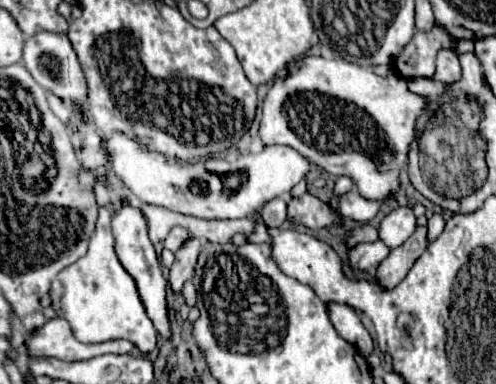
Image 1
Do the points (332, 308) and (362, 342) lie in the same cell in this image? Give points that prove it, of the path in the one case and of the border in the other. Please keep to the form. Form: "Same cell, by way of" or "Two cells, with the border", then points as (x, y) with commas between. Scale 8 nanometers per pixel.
Same cell, by way of (362, 340)

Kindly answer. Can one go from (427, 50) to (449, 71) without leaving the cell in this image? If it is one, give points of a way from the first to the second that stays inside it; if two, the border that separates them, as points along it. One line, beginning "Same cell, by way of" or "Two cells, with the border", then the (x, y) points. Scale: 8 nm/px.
Two cells, with the border (431, 79), (432, 75), (435, 74), (436, 57), (439, 53), (439, 50), (442, 50), (443, 48), (456, 49)

